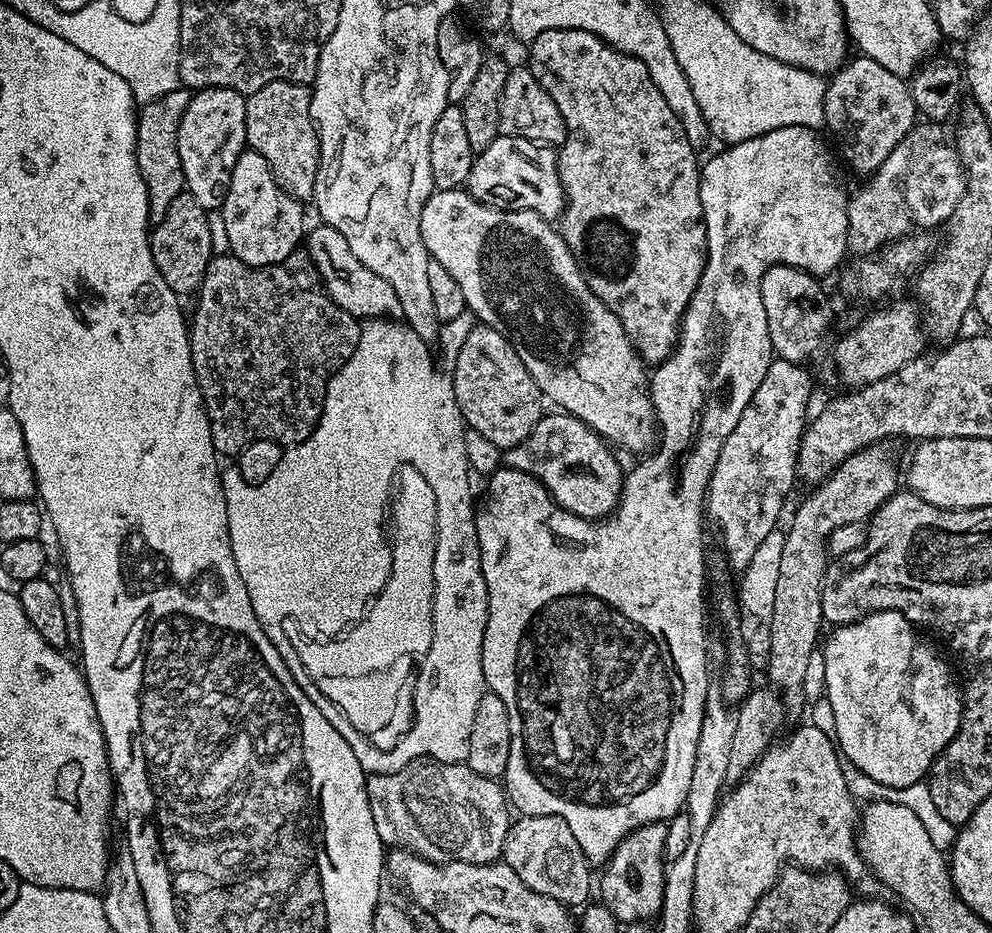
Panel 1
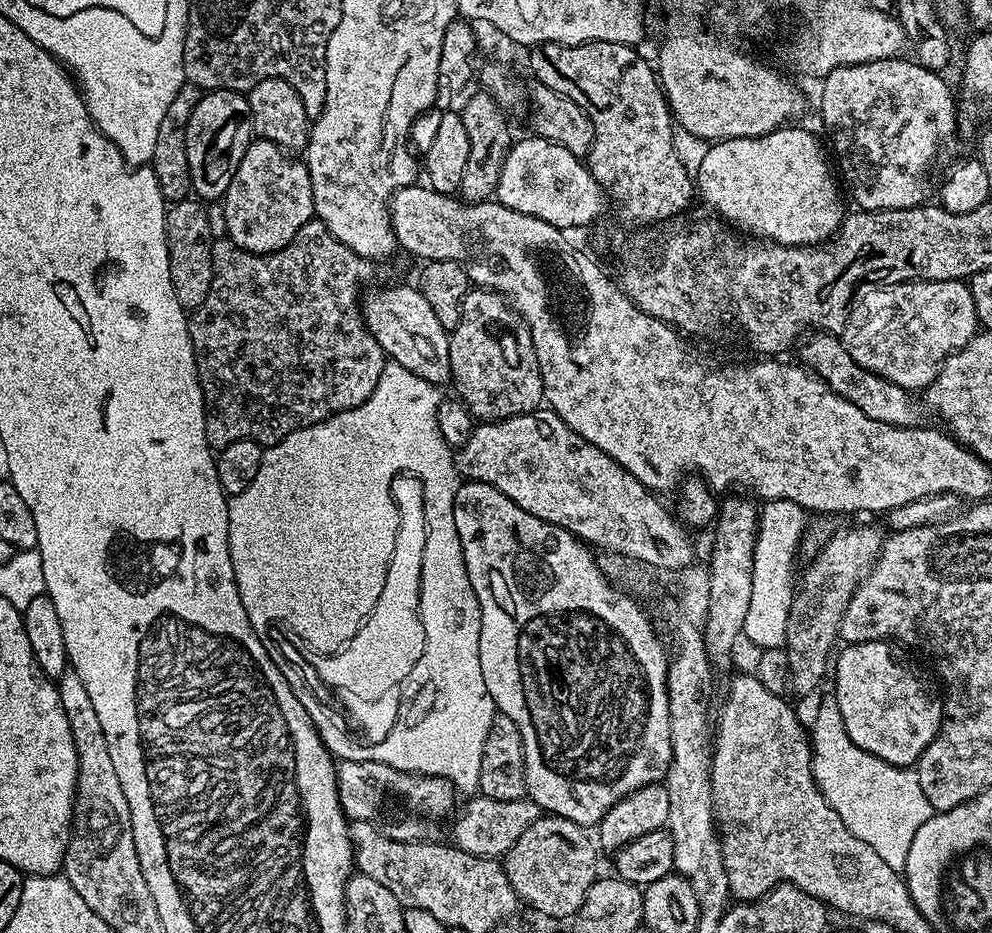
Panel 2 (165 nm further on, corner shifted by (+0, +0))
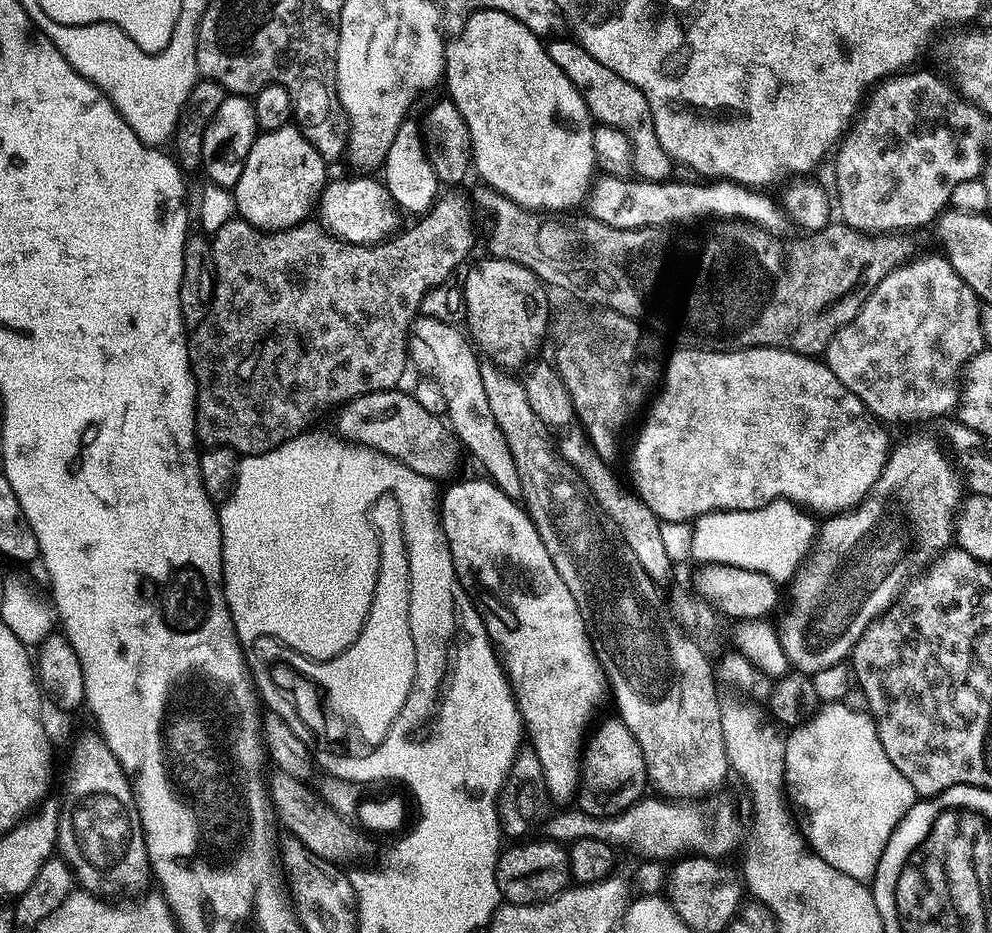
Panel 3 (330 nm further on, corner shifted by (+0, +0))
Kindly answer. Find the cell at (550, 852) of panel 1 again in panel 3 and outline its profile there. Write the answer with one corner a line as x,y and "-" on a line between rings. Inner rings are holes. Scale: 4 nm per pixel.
539,839
513,843
516,844
513,848
505,847
499,853
496,861
496,881
501,897
509,904
539,904
542,900
552,900
569,887
568,848
554,840

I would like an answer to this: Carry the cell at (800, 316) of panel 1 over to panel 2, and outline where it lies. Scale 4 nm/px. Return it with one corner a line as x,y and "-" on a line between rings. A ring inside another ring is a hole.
819,330
808,335
803,337
799,345
799,348
801,347
799,363
818,378
822,378
826,386
834,390
834,394
846,398
846,402
854,402
854,406
858,406
858,410
862,410
866,418
886,422
895,428
918,428
925,423
925,405
917,397
916,401
912,397
915,395
909,389
898,386
881,376
875,376
870,370
858,366
858,362
854,362
854,358
850,358
850,354
844,349
839,335

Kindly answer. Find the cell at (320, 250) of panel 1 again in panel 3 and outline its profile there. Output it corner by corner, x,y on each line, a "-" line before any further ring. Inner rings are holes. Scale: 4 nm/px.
417,315
408,327
407,340
411,367
416,367
421,377
433,380
442,390
442,398
446,398
446,420
457,441
466,449
467,455
469,452
488,471
485,472
487,479
497,484
507,496
519,497
522,484
518,482
514,454
510,454
506,434
498,430
498,422
494,422
494,414
490,414
486,386
482,386
482,364
476,361
478,352
469,337
459,327
438,322
429,316

